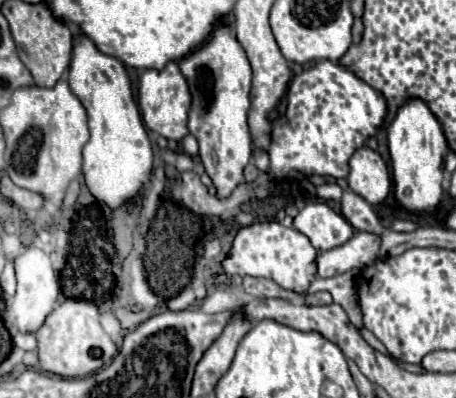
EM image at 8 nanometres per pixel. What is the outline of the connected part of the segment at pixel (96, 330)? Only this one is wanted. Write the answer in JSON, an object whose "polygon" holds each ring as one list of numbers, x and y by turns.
{"polygon":[[66,299,46,317,36,337,40,351,40,367,48,373,56,373,62,377,86,377,96,369,108,365,118,353,117,346,100,323,98,307,90,301]]}

